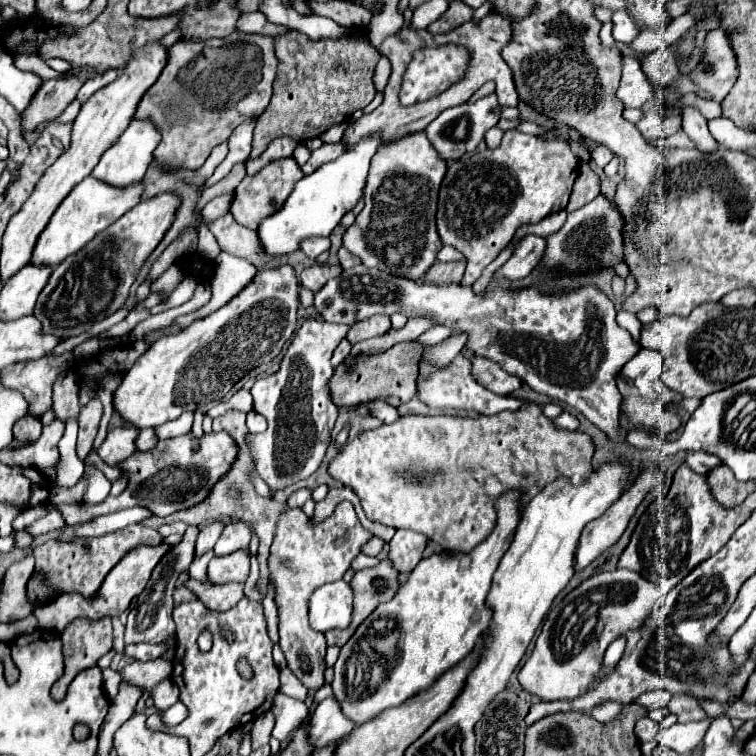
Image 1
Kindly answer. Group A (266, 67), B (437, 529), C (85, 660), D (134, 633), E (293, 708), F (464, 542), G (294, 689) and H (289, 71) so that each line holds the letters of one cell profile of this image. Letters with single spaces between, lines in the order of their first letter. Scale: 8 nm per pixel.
A
B F
C
D
E
G
H

